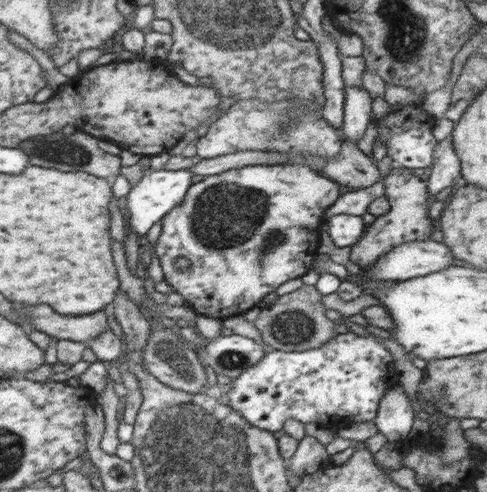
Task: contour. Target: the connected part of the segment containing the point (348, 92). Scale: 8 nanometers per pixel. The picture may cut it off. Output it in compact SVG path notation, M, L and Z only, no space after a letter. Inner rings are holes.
M345 86L345 104L343 111L343 140L354 142L363 138L368 126L372 124L371 104L373 99L364 88Z

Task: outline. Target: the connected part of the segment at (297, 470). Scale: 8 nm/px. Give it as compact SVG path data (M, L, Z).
M304 436L298 441L296 452L287 460L287 468L290 476L308 475L318 471L329 460L329 454L325 444L317 438Z

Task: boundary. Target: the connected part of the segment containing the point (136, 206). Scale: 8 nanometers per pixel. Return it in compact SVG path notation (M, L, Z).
M151 170L142 177L136 186L130 189L126 196L126 206L130 212L128 228L132 228L141 241L155 223L182 202L186 191L190 189L193 175L189 170Z

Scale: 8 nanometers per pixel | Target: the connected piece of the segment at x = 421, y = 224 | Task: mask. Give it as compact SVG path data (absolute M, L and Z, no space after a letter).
M393 165L390 173L381 181L385 186L390 210L385 215L376 217L375 222L368 226L362 239L354 243L351 248L349 260L358 264L363 271L368 271L370 265L374 265L382 255L402 243L429 239L437 228L437 221L430 220L428 216L430 194L428 194L427 183L416 176L413 170Z

